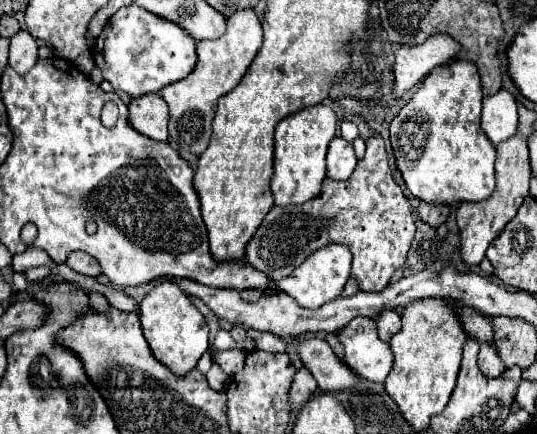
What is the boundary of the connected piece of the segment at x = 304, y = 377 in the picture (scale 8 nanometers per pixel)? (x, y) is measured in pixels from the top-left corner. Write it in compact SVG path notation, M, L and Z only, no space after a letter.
M300 369L296 375L294 375L294 381L292 381L292 389L290 389L290 401L292 401L292 417L296 415L296 411L298 411L298 407L300 405L304 405L310 397L312 397L312 393L314 393L314 389L318 389L318 385L316 385L316 379L310 375L310 371L308 369Z

